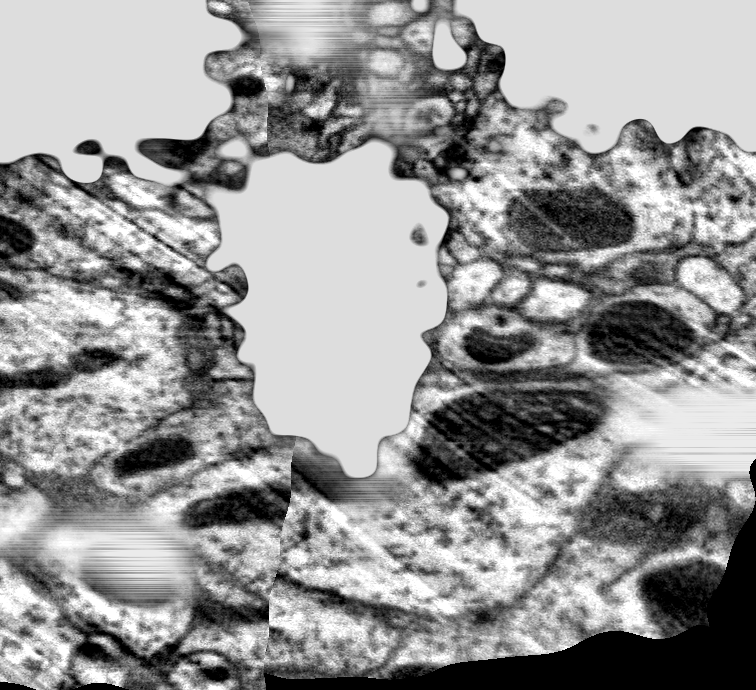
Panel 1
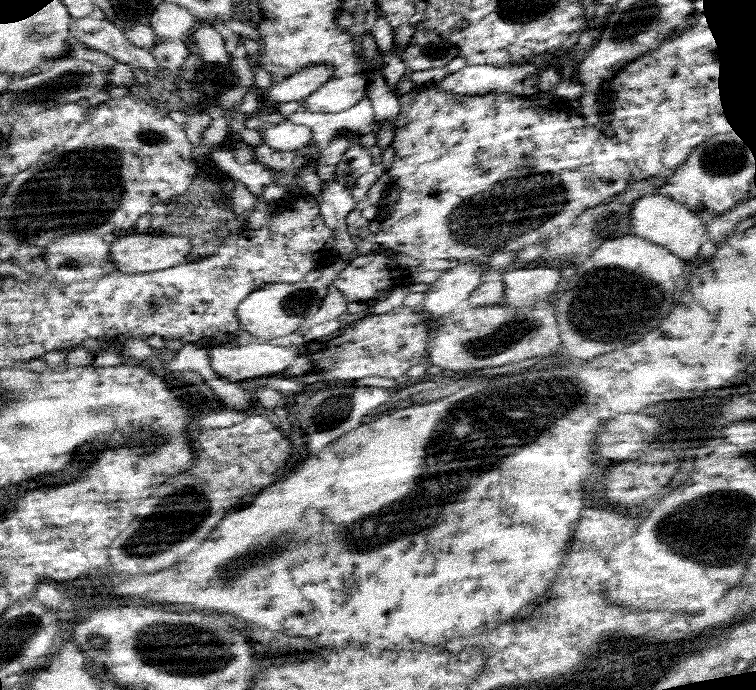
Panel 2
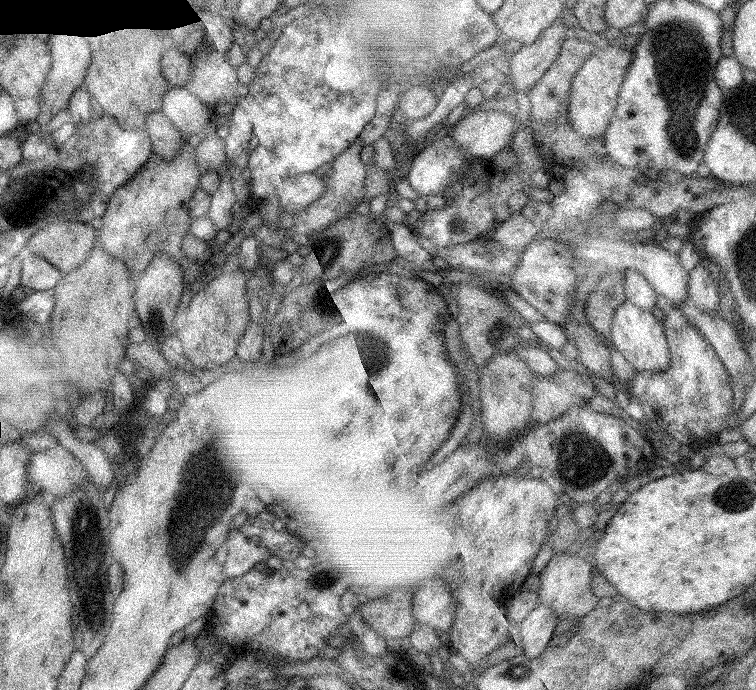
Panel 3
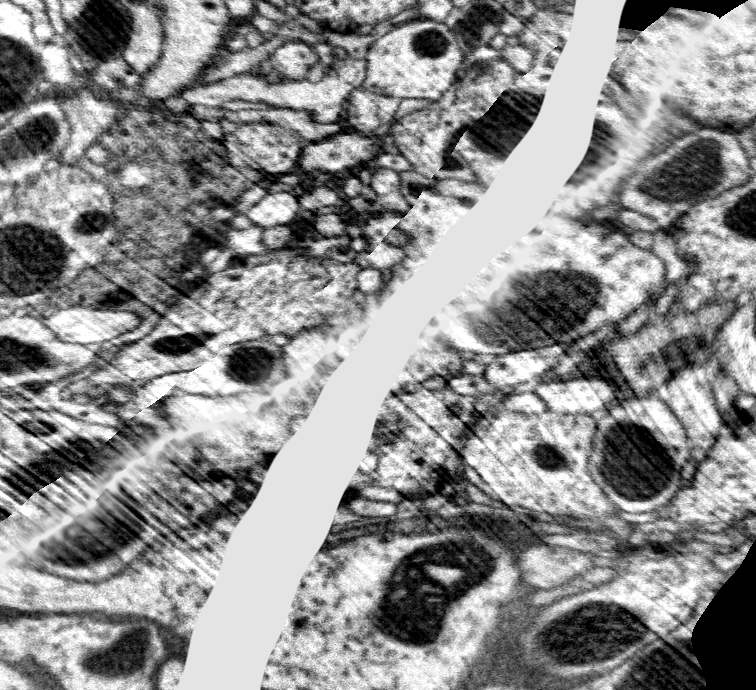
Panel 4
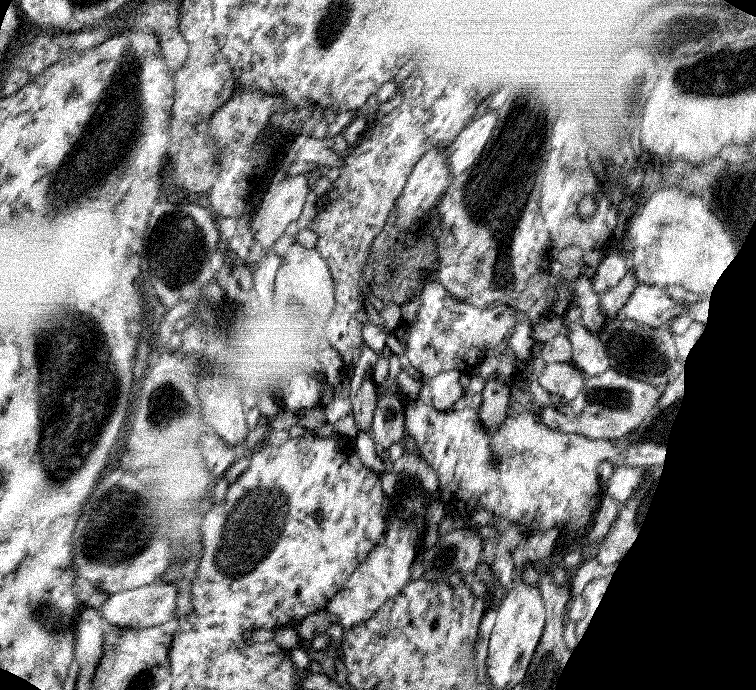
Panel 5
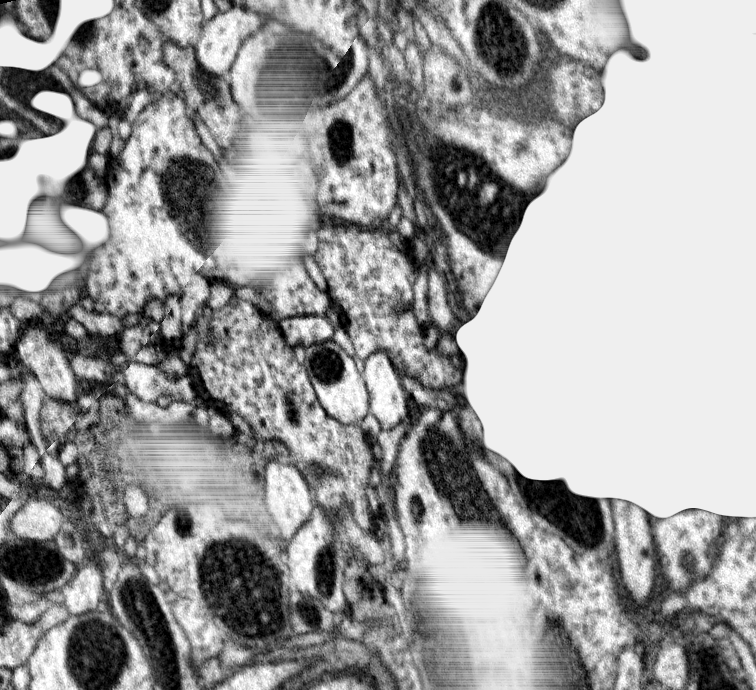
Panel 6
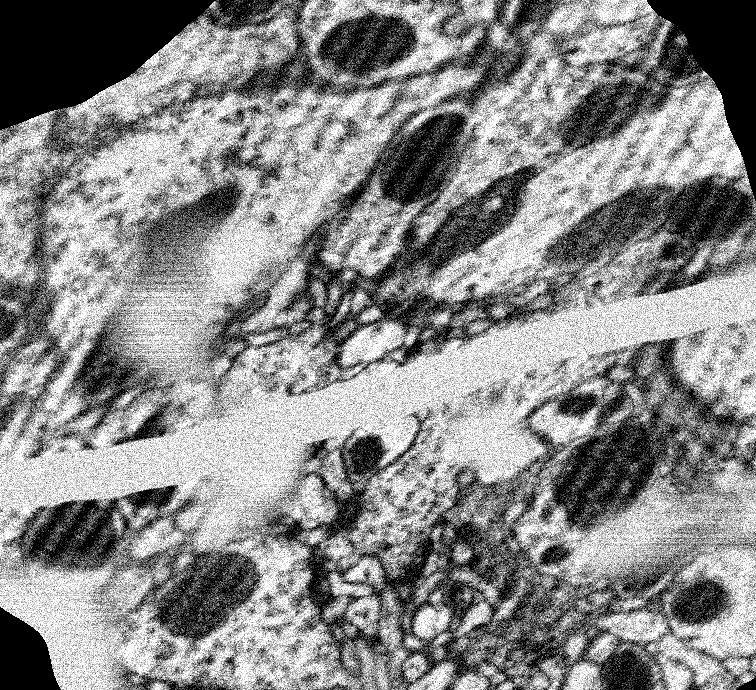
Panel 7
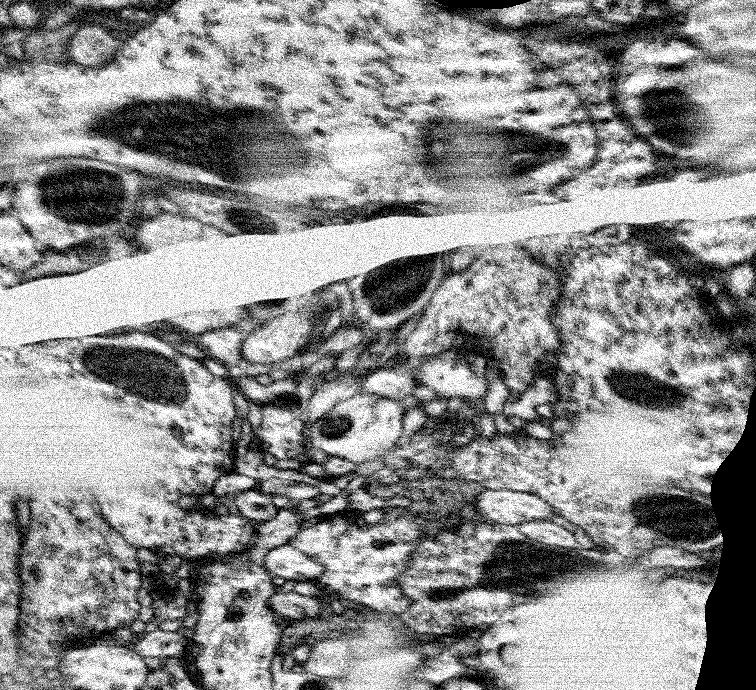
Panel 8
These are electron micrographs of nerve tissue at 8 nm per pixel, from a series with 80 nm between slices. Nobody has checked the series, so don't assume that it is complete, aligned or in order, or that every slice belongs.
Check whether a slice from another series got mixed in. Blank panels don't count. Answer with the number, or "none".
3

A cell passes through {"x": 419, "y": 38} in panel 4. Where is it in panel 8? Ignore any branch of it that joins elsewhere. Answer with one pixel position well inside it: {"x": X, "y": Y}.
{"x": 116, "y": 672}

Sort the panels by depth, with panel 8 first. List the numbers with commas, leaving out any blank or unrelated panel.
8, 5, 1, 2, 7, 6, 4

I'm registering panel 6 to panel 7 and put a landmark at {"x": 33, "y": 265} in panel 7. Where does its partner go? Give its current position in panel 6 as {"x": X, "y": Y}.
{"x": 548, "y": 89}

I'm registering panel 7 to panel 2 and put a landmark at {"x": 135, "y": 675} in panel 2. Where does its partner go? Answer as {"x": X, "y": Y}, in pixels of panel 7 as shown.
{"x": 406, "y": 5}

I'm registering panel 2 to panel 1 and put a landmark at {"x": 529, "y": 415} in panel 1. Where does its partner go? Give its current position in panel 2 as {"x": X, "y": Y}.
{"x": 531, "y": 399}

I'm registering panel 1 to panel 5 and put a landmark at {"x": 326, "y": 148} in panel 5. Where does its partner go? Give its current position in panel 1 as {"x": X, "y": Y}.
{"x": 203, "y": 308}

